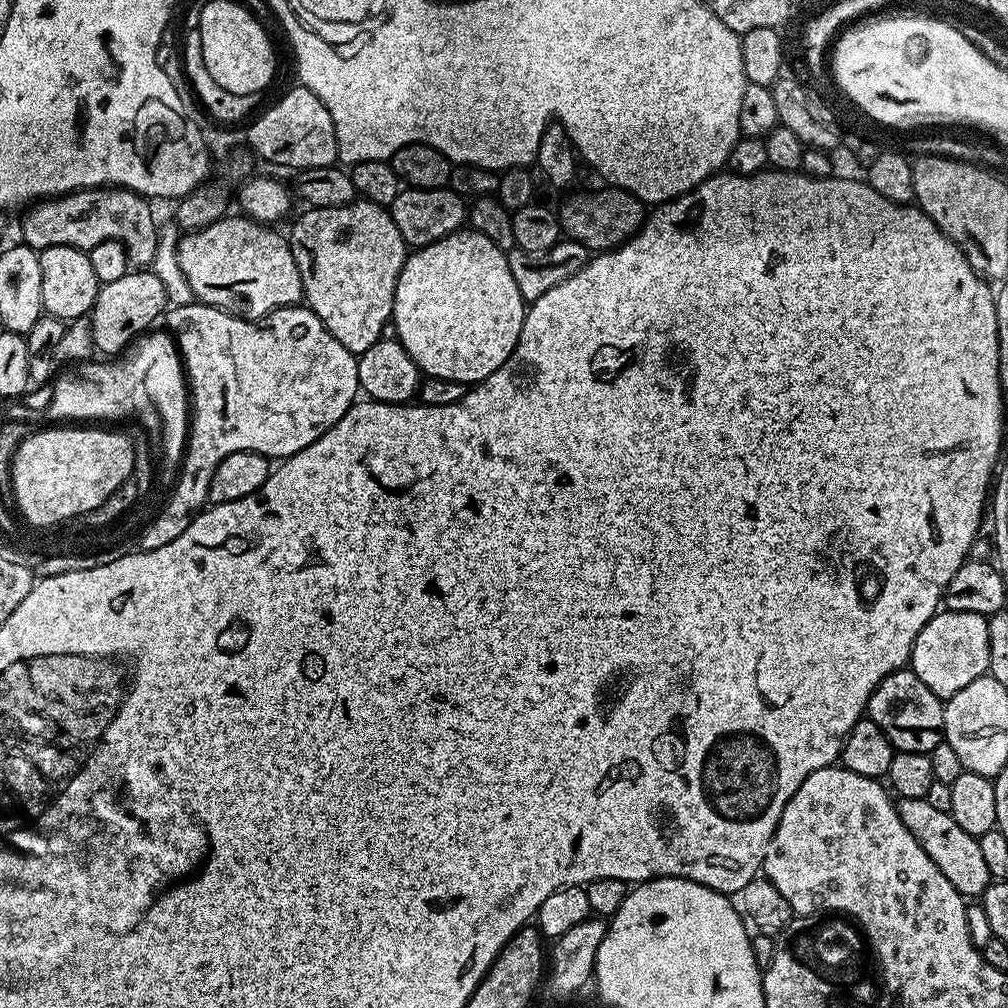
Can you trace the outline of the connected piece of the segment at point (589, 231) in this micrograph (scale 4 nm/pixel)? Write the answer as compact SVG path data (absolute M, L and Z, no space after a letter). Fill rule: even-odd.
M600 186L597 192L580 192L558 208L560 230L567 239L588 248L589 253L599 254L619 248L636 235L646 219L646 205L634 194L622 188Z

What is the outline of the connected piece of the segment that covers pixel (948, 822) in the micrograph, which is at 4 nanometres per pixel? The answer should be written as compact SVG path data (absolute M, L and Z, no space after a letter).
M924 799L900 800L898 807L906 830L910 830L910 834L914 834L918 846L922 846L922 850L926 850L926 854L930 854L930 862L934 862L934 866L938 866L938 870L942 870L942 874L946 874L946 878L950 878L950 886L954 886L954 890L958 890L960 895L965 898L983 896L993 879L990 870L986 870L979 839L966 834L966 830L962 830L962 826L958 826L958 822L954 822L951 812L938 810L935 806L930 806L930 802L926 802Z

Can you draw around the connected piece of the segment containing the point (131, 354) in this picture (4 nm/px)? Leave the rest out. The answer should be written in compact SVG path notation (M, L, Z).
M167 331L145 333L137 337L118 357L109 360L87 360L67 367L64 374L59 373L51 385L51 402L46 414L54 422L108 422L120 420L132 414L147 410L147 403L141 399L147 381L149 367L154 362L169 359L168 352L175 347L175 339Z

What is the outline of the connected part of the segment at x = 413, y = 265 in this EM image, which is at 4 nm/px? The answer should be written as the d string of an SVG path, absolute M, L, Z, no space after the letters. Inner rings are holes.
M461 230L452 232L438 242L430 242L426 246L409 251L408 256L404 259L402 274L398 274L398 286L394 290L394 306L392 307L390 324L393 329L396 327L395 339L400 341L400 345L406 350L406 354L410 354L410 358L414 358L414 362L419 366L425 377L446 378L465 386L471 386L480 383L490 374L494 374L494 370L498 370L508 361L514 346L518 342L518 334L522 334L525 311L526 301L518 290L518 282L514 282L514 274L510 274L508 252L503 248L494 246L494 242L490 242L490 238L486 238L486 234Z

